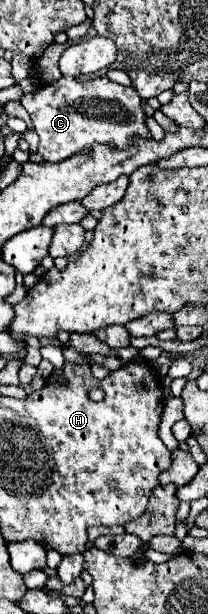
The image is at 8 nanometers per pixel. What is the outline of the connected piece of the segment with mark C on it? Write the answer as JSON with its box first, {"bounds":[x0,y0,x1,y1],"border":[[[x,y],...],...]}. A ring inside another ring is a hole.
{"bounds":[20,76,152,162],"border":[[[106,76],[86,82],[60,78],[56,84],[24,94],[20,102],[34,122],[34,130],[40,136],[38,154],[42,154],[46,162],[62,162],[76,154],[90,156],[94,144],[108,144],[116,150],[126,150],[134,146],[136,138],[152,138],[146,126],[148,116],[142,110],[138,92],[132,90],[132,86],[116,84]],[[94,100],[112,100],[120,104],[84,104]]]}

